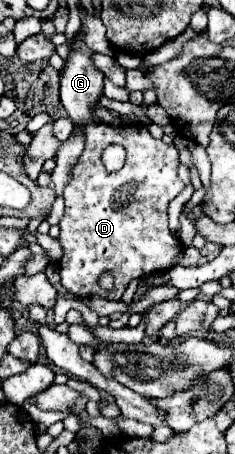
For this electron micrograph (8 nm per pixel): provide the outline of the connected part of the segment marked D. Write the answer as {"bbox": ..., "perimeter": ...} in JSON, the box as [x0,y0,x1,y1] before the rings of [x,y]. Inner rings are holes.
{"bbox":[58,124,184,300],"perimeter":[[[90,124],[84,132],[86,148],[64,188],[66,214],[58,236],[64,254],[58,262],[58,274],[62,286],[74,296],[88,298],[98,294],[108,300],[120,300],[130,280],[168,270],[182,248],[168,228],[166,214],[170,200],[184,190],[184,182],[176,174],[178,150],[174,144],[152,138],[142,124]],[[110,144],[122,144],[126,150],[126,164],[118,172],[106,172],[100,162],[104,148]],[[102,272],[114,276],[112,290],[100,288],[98,278]]]}

